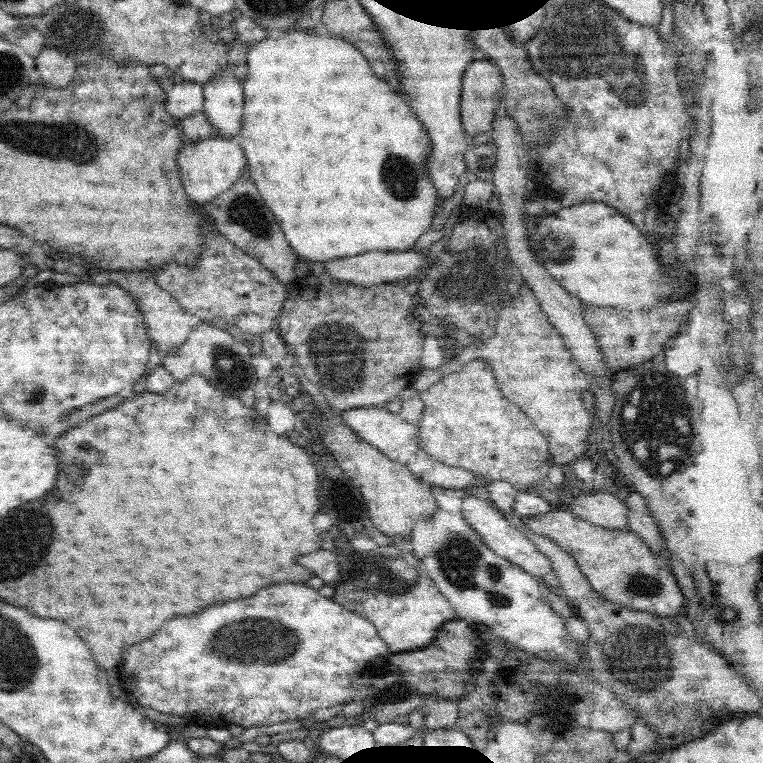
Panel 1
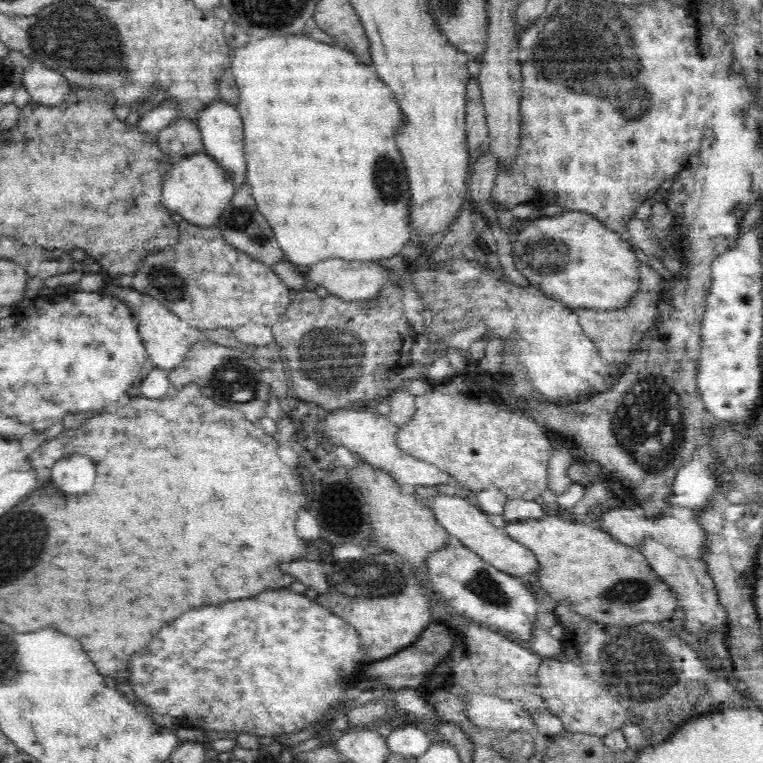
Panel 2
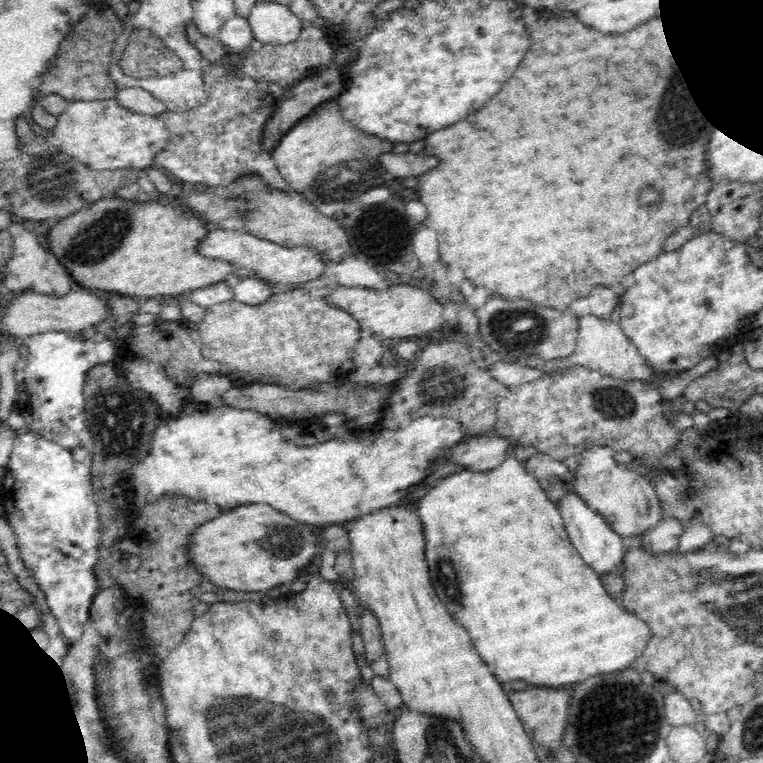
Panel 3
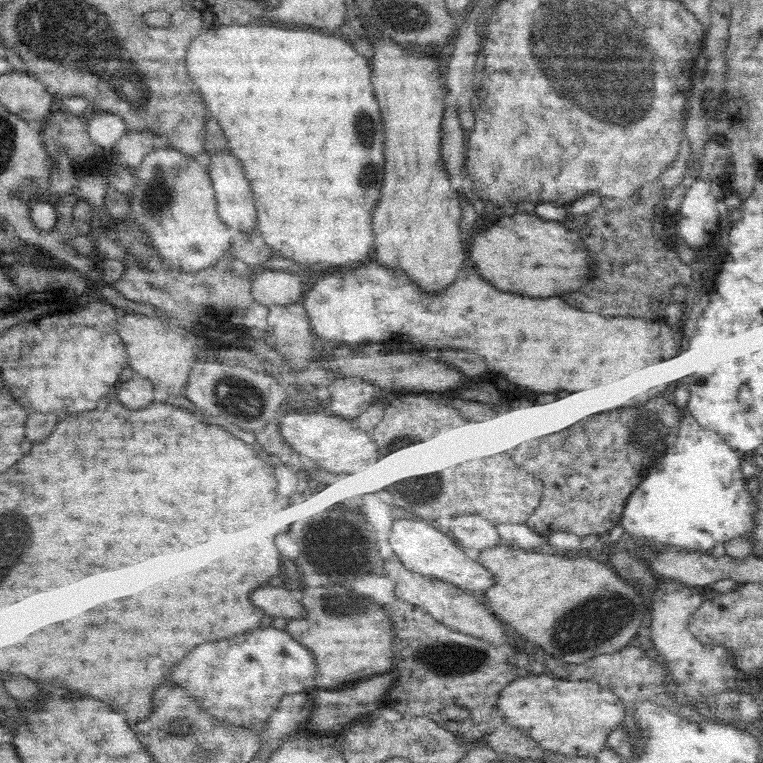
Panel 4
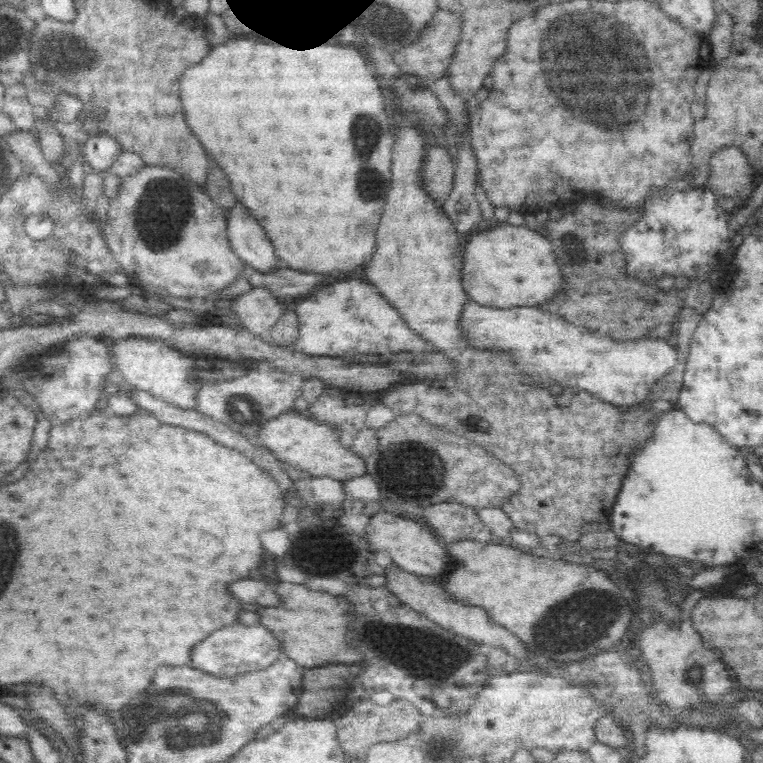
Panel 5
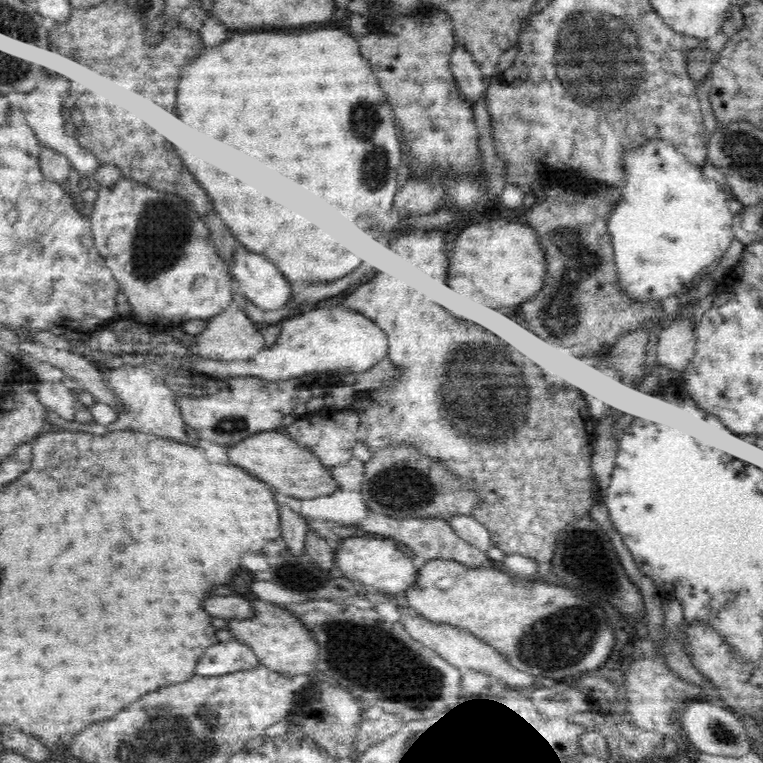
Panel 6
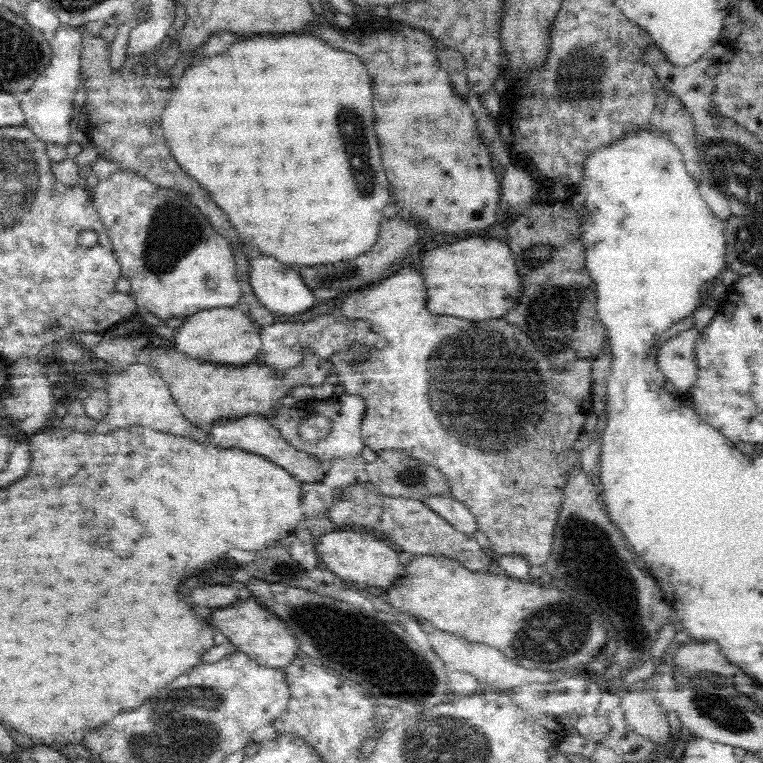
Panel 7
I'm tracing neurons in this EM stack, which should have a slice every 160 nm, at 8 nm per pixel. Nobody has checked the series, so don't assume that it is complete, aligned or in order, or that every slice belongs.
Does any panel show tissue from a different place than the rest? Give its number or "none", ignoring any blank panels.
none

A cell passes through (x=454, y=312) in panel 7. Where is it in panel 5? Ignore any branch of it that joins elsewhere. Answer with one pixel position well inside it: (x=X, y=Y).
(x=509, y=266)

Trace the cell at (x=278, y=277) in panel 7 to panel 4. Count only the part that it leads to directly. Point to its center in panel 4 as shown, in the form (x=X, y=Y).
(x=236, y=206)

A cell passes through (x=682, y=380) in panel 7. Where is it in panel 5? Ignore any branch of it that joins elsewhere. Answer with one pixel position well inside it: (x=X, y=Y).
(x=551, y=349)

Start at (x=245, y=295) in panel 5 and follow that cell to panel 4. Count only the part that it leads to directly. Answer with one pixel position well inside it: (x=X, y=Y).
(x=272, y=288)

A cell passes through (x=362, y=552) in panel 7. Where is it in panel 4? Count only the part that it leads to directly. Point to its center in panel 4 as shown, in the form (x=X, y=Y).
(x=422, y=549)

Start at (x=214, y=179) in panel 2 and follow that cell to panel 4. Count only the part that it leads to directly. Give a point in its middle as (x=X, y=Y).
(x=175, y=201)

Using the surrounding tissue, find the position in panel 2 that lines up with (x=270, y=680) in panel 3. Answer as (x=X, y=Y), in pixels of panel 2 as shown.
(x=578, y=131)

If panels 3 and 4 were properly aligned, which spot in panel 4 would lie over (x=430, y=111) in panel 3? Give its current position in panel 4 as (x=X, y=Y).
(x=259, y=643)

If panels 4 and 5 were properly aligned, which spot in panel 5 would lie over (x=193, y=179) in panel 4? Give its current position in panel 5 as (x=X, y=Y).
(x=198, y=192)

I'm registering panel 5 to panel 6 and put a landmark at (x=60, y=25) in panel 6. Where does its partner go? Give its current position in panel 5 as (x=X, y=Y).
(x=57, y=31)

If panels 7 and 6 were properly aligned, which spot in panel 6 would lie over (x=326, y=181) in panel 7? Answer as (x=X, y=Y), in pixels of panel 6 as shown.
(x=331, y=171)

